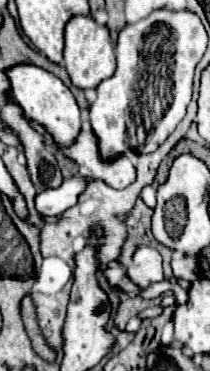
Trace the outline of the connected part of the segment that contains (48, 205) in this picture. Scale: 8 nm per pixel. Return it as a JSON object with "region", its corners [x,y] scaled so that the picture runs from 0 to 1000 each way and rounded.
{"region":[[[348,474],[310,485],[281,507],[224,507],[205,518],[167,523],[167,561],[176,571],[224,588],[224,582],[290,582],[319,561],[338,561],[367,544],[367,528],[405,512],[414,480],[395,474]]]}

